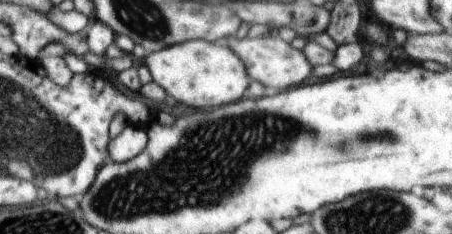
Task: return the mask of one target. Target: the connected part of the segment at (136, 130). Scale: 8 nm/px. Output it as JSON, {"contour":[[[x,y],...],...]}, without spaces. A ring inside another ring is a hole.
{"contour":[[[127,124],[118,137],[110,138],[110,157],[109,162],[122,162],[134,159],[141,151],[146,149],[148,145],[148,135],[144,127],[132,126]]]}

